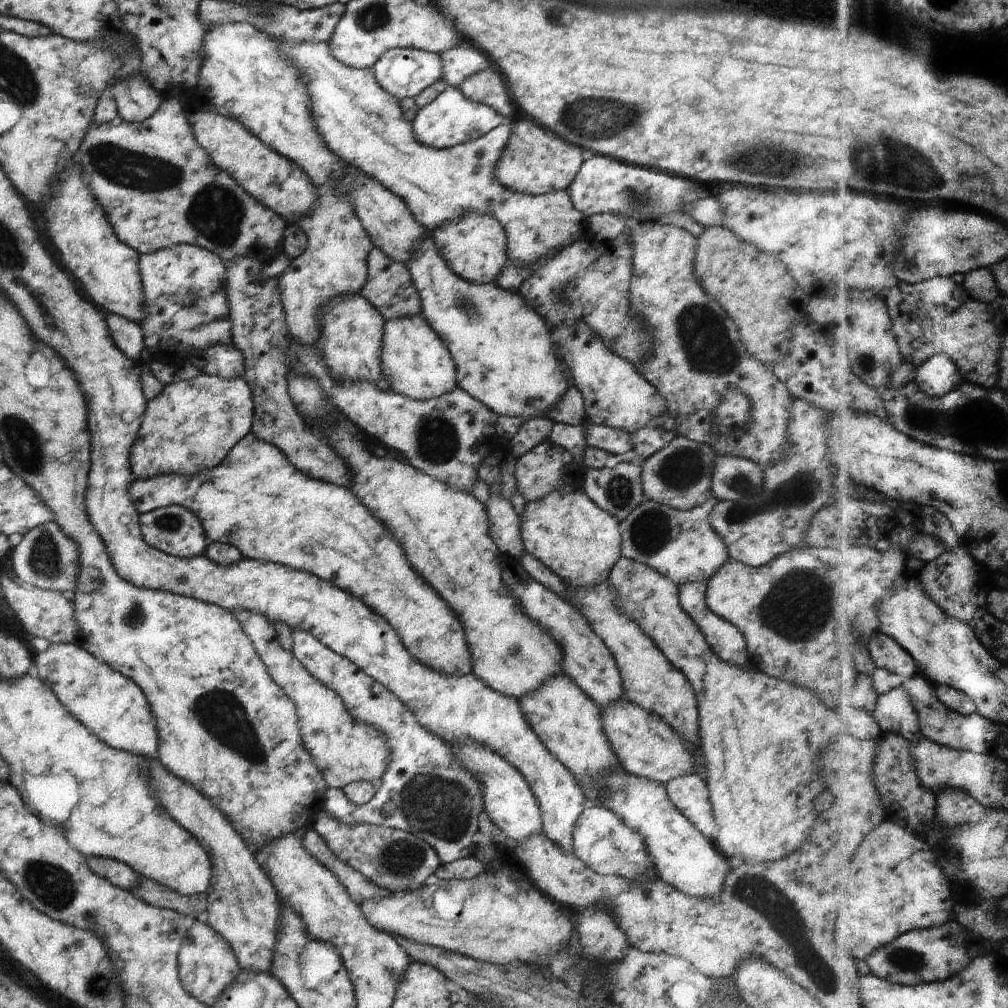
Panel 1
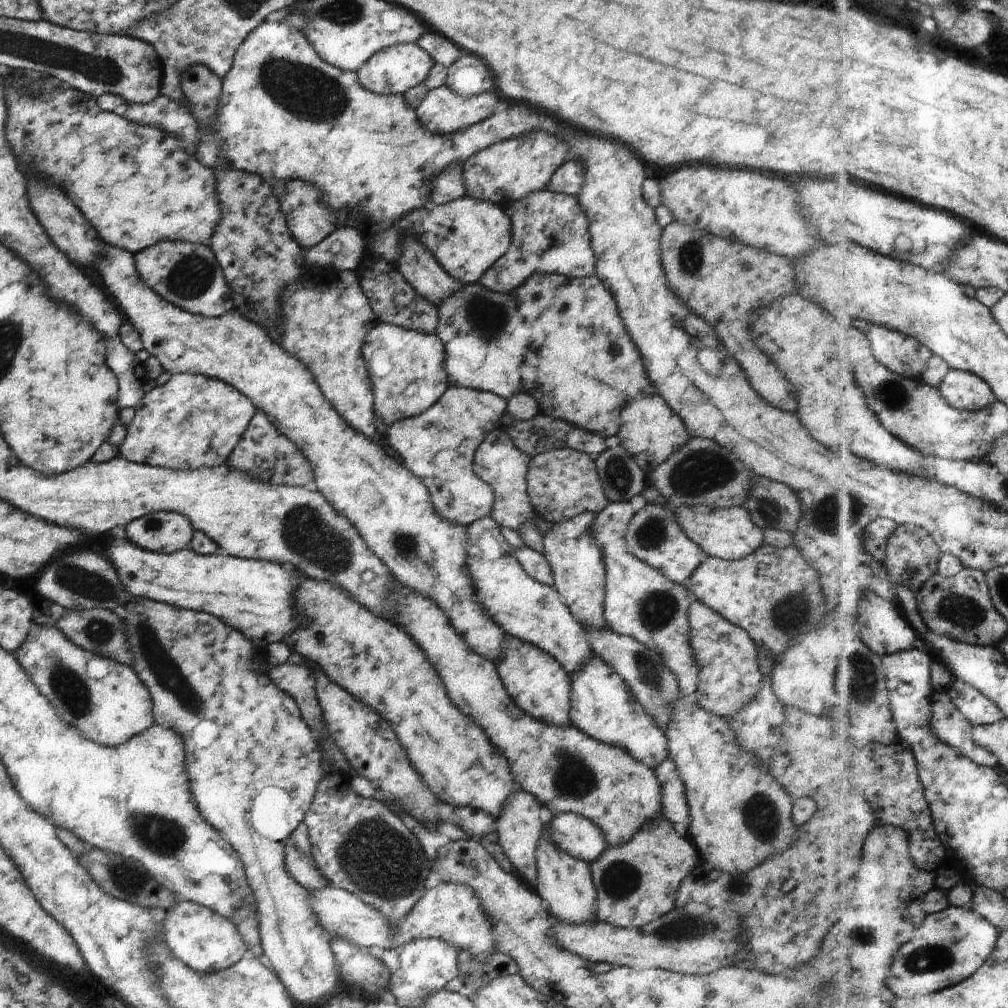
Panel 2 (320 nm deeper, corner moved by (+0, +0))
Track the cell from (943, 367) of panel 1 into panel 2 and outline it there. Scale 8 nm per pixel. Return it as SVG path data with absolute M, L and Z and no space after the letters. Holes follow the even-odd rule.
M951 369L943 379L943 396L960 411L983 411L999 401L994 390L979 375Z

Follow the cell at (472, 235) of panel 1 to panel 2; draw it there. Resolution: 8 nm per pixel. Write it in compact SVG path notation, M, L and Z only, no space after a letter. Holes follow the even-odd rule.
M461 197L444 205L427 201L389 224L385 230L371 234L366 240L365 248L374 257L394 265L400 257L400 232L410 233L433 255L439 266L462 285L477 283L481 274L505 254L510 243L510 220L503 206L471 197Z

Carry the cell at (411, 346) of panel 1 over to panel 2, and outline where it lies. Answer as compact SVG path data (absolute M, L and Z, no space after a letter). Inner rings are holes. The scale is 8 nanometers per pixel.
M377 322L365 333L360 353L366 364L367 374L372 386L372 409L385 428L399 419L421 414L432 404L435 404L449 386L448 376L444 369L444 346L434 334L420 333L413 329L404 329L397 325Z

